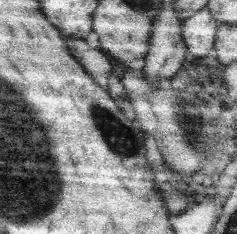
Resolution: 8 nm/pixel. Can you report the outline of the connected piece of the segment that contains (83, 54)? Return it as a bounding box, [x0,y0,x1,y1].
[65,37,112,87]

